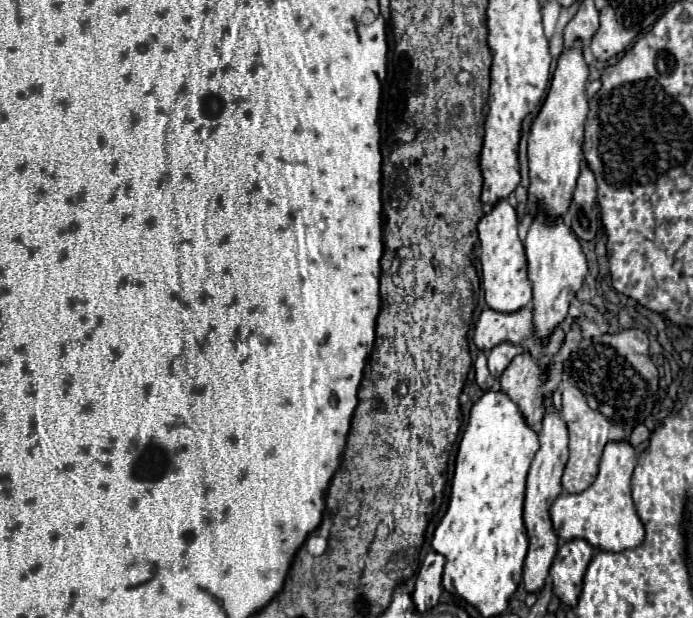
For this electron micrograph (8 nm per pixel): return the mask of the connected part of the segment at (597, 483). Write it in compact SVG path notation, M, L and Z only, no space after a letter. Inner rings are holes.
M608 442L600 458L600 472L590 488L580 494L562 492L552 508L552 524L562 542L582 538L588 540L598 550L620 552L626 548L636 548L644 540L644 526L636 514L632 496L630 496L630 478L636 466L636 448L626 442Z

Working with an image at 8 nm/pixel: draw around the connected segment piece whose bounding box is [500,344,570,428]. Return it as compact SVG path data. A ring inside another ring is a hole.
M562 344L560 346L560 352L554 356L554 362L542 366L538 360L534 360L530 356L530 352L522 352L518 354L510 364L508 368L502 372L500 376L500 384L502 384L502 390L508 392L508 396L520 406L520 412L524 414L526 422L532 426L532 428L538 428L544 414L546 414L546 404L552 402L552 394L558 390L558 382L560 382L560 374L562 374L562 364L566 362L570 354L570 348L568 344Z

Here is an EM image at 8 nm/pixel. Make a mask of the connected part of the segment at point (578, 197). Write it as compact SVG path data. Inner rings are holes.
M588 164L582 166L570 208L566 210L566 220L572 232L580 240L592 240L598 228L598 206L596 206L596 178Z

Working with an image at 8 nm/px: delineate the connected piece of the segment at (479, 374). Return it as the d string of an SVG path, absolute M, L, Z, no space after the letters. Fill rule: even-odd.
M478 352L476 356L476 362L474 362L474 368L476 368L476 382L482 390L490 390L492 384L494 384L494 378L492 374L488 372L488 366L486 366L486 352Z

